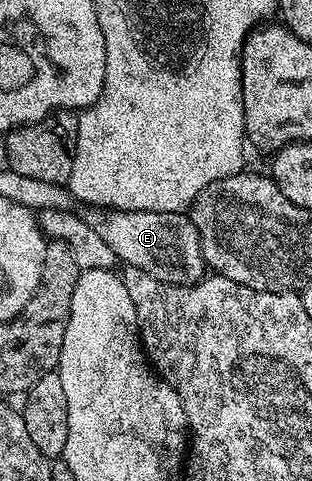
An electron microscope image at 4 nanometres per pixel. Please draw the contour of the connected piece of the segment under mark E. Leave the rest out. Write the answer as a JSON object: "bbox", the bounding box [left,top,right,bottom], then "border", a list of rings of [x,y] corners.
{"bbox":[91,210,205,283],"border":[[[99,210],[91,218],[92,226],[98,235],[109,245],[118,261],[124,265],[139,268],[148,272],[155,280],[162,282],[190,283],[204,277],[205,263],[203,247],[199,244],[199,233],[186,213],[162,214],[161,212],[145,212],[144,210]]]}

